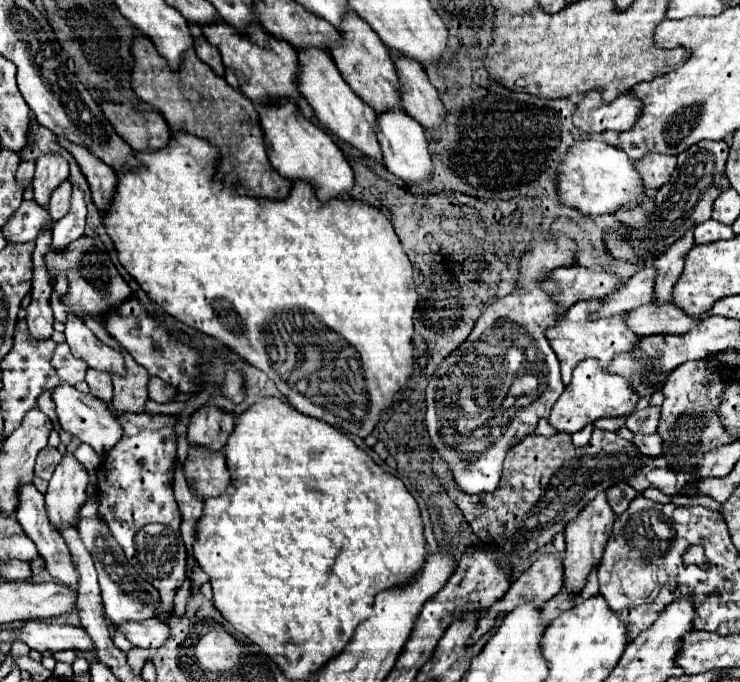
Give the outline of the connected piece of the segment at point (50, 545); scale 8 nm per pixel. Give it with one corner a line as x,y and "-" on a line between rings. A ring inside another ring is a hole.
23,484
21,490
17,492
17,508
13,512
15,520
23,526
25,534
35,542
39,554
43,556
45,560
45,568
47,572
59,580
59,582
67,582
67,586
75,586
77,588
77,582
75,582
75,566
71,566
71,554
67,550
67,544
63,542
63,538
59,538
59,532
51,526
49,518
47,518
47,510
45,510
45,496
33,486
33,484

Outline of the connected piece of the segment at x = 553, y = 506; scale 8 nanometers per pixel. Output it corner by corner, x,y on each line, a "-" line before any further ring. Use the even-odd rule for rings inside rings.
597,428
585,448
575,448
567,432
559,432
555,438
529,434
507,452
497,490
479,494
479,498
467,498
467,494
451,482
451,472
437,454
433,454
433,468
477,538
481,542
495,540
505,554
517,554
521,558
527,558
533,550
553,540
553,536
563,532
563,526
579,514
589,498
595,498
597,492
607,490
617,482
627,482
637,492
657,488
669,496
679,494
687,482
687,474
669,470
663,456
643,456
633,442
623,440
615,432

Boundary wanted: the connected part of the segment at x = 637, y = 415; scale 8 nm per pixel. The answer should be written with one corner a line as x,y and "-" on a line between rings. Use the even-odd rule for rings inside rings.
647,406
643,410
637,410
633,414
629,414
625,418
625,426
631,432
641,432
641,434
651,434
657,430
659,424
659,416
661,416
661,408
659,406

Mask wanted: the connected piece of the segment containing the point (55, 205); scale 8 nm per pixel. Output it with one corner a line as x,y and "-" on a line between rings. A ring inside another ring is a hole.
63,180
63,182
51,192
51,198
49,198
49,202
47,202
47,212
49,212
55,220
63,218
63,214
67,214
69,198
71,198
71,182
69,182
69,180

